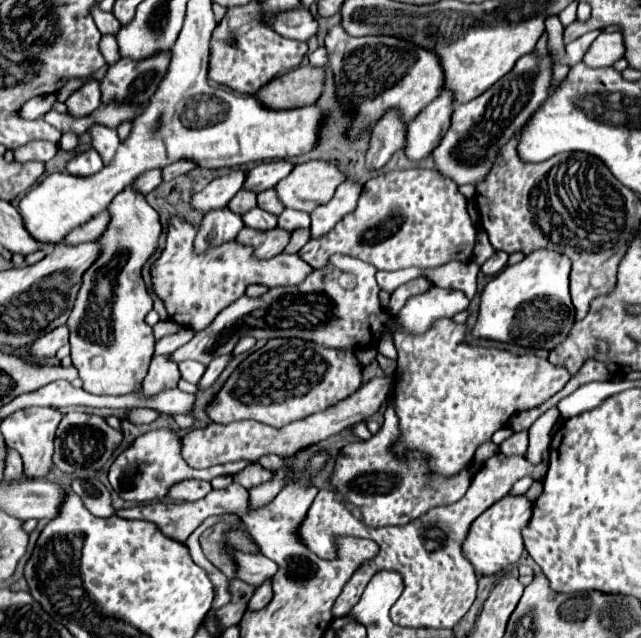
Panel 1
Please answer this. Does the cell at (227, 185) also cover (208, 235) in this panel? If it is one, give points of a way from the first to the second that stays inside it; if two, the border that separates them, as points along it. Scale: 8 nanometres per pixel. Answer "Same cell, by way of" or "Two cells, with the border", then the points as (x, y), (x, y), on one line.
Two cells, with the border (202, 216), (209, 214), (209, 211), (221, 210), (227, 206)

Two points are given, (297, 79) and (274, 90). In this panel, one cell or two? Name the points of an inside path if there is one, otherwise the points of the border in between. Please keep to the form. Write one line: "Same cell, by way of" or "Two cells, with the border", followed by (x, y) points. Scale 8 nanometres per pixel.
Same cell, by way of (287, 86)

